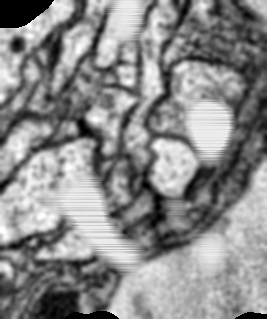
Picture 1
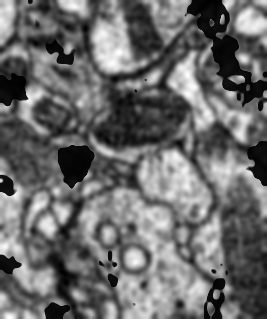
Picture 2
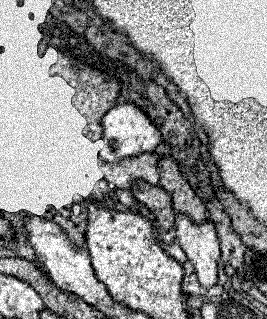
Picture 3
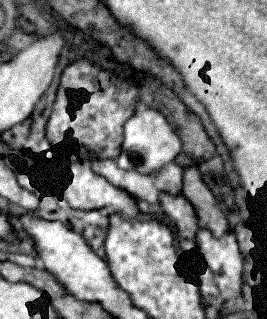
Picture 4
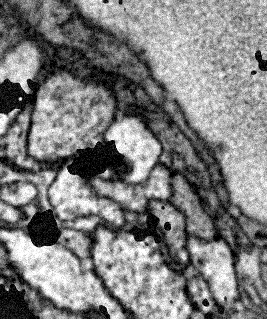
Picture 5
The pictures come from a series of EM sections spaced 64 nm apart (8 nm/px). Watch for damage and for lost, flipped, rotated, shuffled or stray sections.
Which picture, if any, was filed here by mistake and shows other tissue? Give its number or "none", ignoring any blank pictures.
2

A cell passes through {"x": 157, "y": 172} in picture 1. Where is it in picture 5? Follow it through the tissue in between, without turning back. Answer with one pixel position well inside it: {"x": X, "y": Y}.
{"x": 133, "y": 150}

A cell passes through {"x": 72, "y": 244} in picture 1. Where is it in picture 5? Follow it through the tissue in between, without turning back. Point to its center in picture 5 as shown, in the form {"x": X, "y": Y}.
{"x": 217, "y": 261}

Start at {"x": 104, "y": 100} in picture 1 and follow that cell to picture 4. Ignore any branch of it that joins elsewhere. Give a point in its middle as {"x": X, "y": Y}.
{"x": 84, "y": 189}

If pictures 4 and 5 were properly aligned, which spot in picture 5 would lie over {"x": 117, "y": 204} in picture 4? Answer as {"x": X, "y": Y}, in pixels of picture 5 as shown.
{"x": 103, "y": 216}

